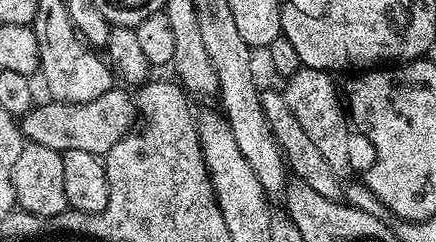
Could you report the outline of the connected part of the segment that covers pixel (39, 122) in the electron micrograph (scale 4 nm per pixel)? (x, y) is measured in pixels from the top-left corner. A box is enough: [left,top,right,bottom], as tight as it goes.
[21,87,137,155]

